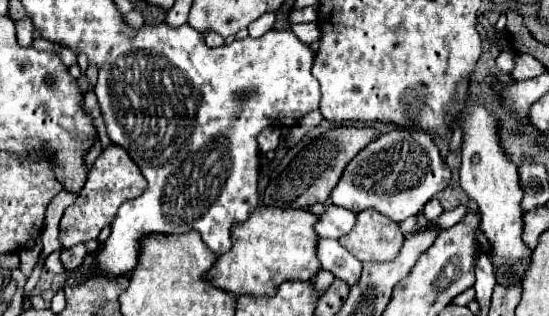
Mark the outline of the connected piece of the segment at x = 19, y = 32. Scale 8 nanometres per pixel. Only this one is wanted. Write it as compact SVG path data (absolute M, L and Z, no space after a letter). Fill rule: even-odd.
M20 18L16 22L16 38L18 38L18 44L20 46L30 46L32 44L32 24L30 24L30 18Z

